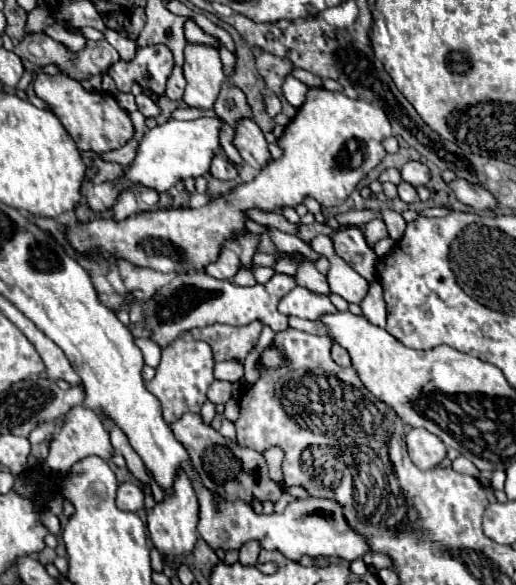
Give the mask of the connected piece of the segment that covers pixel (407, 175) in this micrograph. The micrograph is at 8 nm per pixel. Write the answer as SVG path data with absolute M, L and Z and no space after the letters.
M409 161L403 165L401 169L401 175L403 175L403 181L411 183L413 187L419 187L419 185L427 185L429 179L431 179L431 171L425 163L419 163L419 161Z

